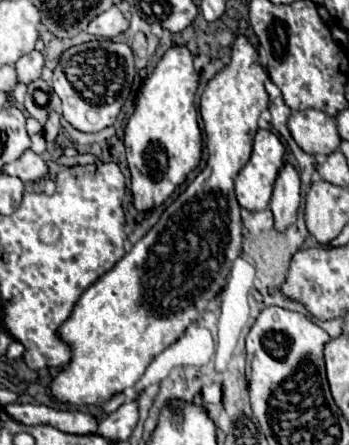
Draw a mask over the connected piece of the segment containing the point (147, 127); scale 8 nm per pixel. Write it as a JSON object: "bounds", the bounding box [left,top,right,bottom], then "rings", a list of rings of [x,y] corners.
{"bounds":[125,46,201,212],"rings":[[[185,46],[169,48],[143,86],[143,96],[125,128],[133,204],[141,212],[163,204],[201,160],[201,130],[195,108],[197,88],[199,72],[193,68],[193,54]]]}

